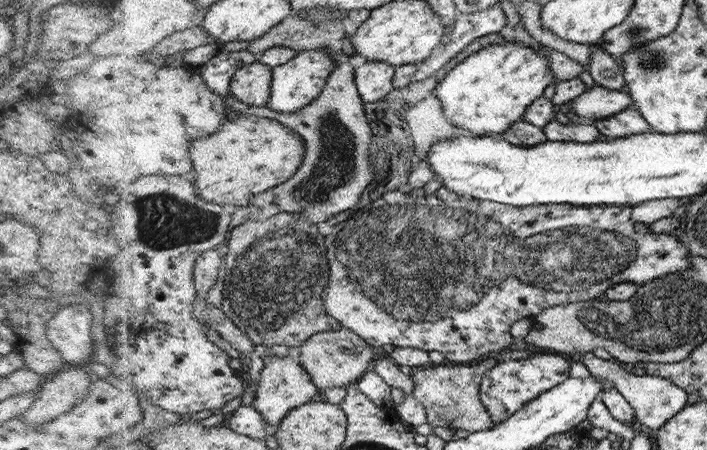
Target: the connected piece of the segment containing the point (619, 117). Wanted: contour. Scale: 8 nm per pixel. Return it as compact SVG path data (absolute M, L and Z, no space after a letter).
M627 106L622 112L610 115L608 118L594 121L601 134L608 138L622 138L630 134L644 134L653 131L650 123L636 110Z

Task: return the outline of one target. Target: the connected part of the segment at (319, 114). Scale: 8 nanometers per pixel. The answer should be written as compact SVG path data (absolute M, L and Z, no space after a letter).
M339 45L328 48L333 51L337 60L337 69L327 82L325 91L306 108L296 113L284 113L266 106L250 107L239 101L234 108L240 115L258 115L279 120L292 127L305 140L307 157L300 174L274 189L277 194L274 204L282 212L290 212L304 216L312 224L320 224L342 214L346 210L356 208L362 200L364 190L372 182L372 128L366 116L365 100L357 85L357 69L352 66L352 55L344 52Z

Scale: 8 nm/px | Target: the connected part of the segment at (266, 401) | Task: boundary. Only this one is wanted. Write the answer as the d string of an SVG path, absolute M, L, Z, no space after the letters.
M296 354L292 357L274 357L268 364L264 364L253 405L272 426L277 427L295 408L320 399L322 396L323 390L315 383L313 376Z

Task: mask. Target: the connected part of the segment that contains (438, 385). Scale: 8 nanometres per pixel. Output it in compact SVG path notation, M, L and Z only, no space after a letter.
M487 358L478 364L443 363L431 365L412 375L415 382L413 396L424 407L427 423L431 426L444 426L451 431L468 430L470 433L491 429L495 420L482 403L479 384L482 373L494 368L498 359Z

